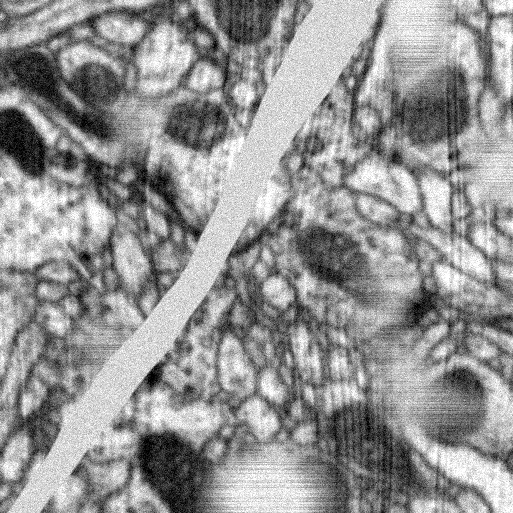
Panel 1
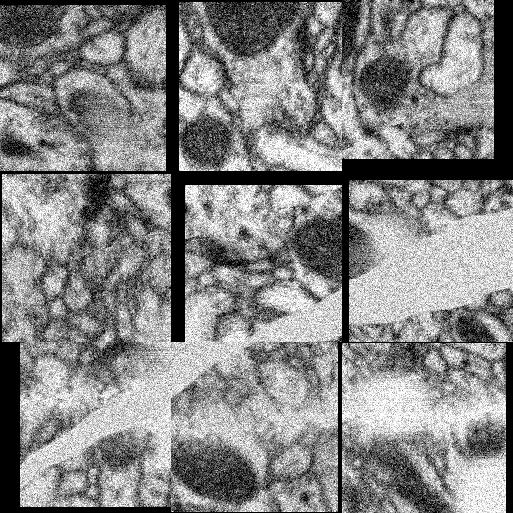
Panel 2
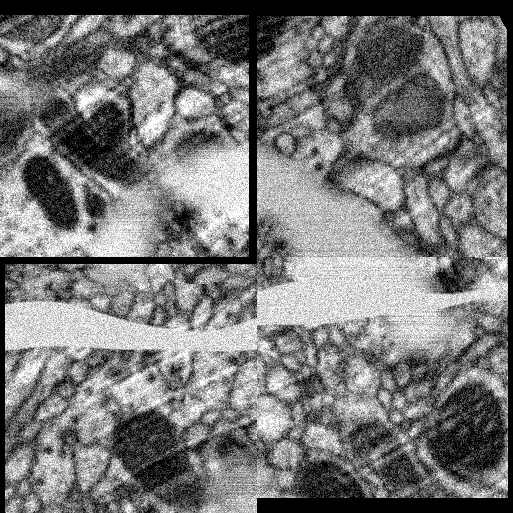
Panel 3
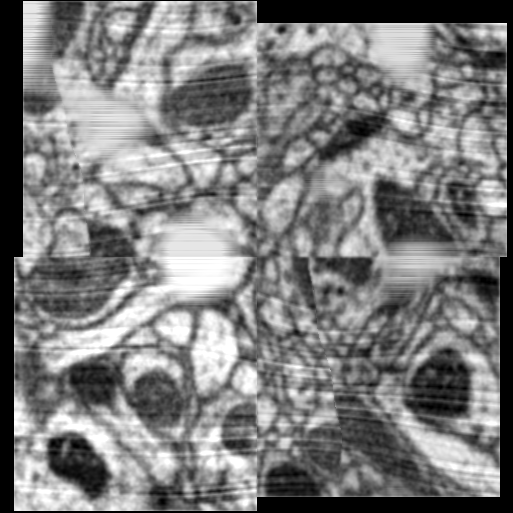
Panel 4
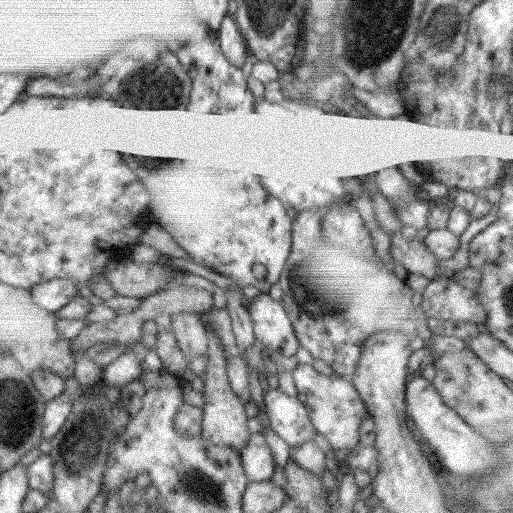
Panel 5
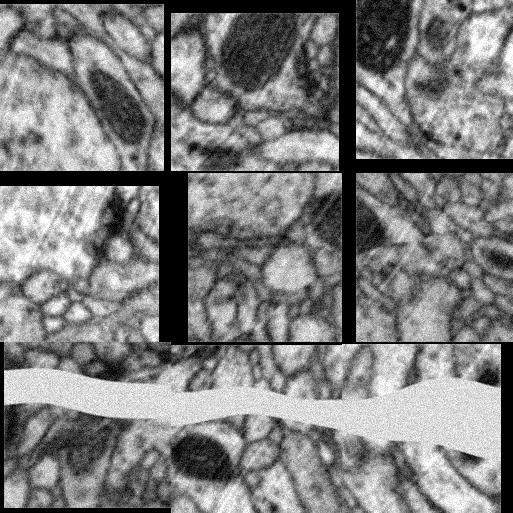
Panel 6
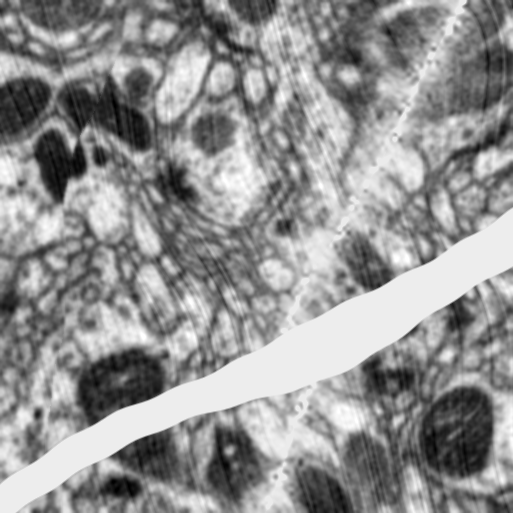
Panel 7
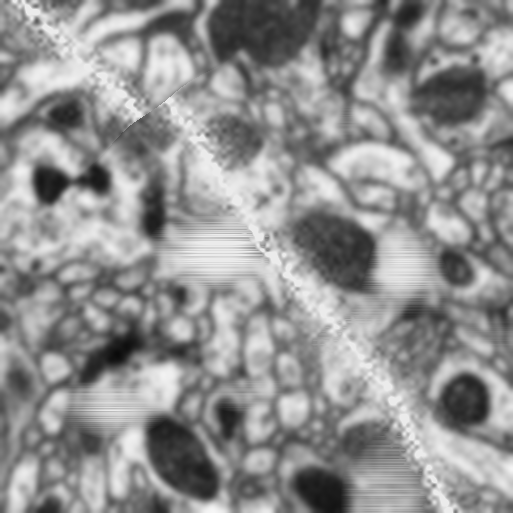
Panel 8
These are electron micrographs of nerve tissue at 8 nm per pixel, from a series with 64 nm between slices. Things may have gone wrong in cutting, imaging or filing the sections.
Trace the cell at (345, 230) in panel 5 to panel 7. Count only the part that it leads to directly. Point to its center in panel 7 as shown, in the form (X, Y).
(387, 192)

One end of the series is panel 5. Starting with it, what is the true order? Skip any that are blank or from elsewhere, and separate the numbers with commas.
5, 6, 2, 8, 4, 1, 3, 7

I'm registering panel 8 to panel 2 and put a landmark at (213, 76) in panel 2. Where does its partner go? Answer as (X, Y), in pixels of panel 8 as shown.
(238, 81)

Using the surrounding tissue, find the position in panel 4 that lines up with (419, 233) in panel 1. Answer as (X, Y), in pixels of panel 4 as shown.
(186, 208)

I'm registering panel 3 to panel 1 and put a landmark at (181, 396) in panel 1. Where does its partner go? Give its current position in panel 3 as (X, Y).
(167, 380)

